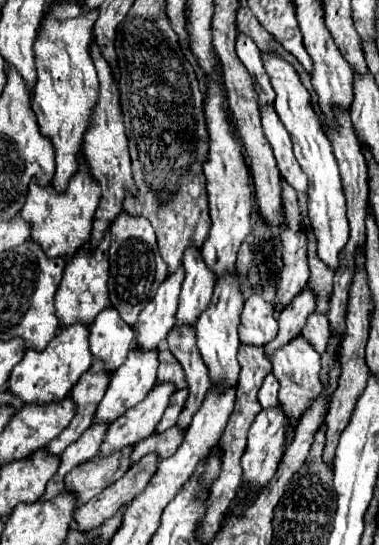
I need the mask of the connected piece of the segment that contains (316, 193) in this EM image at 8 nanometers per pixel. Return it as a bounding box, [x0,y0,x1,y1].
[262,53,348,269]

